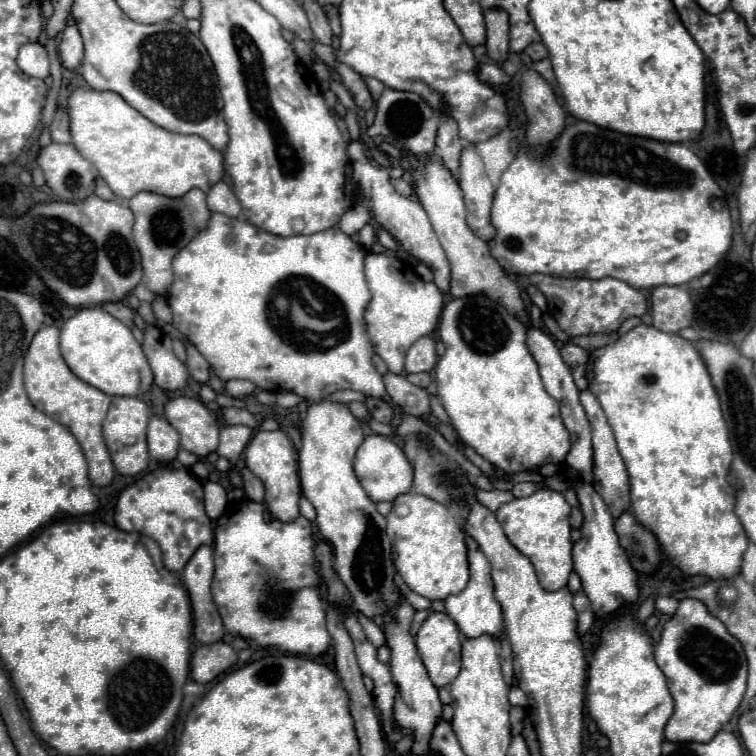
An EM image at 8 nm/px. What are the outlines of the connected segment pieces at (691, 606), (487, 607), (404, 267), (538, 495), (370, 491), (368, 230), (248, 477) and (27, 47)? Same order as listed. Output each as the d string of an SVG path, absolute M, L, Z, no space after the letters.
M686 598L680 602L672 620L666 622L666 626L662 630L662 638L656 646L654 658L656 658L656 664L660 666L660 670L664 672L670 694L674 698L674 714L670 716L668 724L664 728L666 738L670 742L708 742L708 740L712 740L712 736L732 718L732 714L740 706L740 700L746 690L748 664L746 664L740 642L736 642L736 638L732 638L732 634L728 634L728 630L724 630L724 624L718 618L712 618L712 614L708 614L708 608L700 600Z
M466 536L466 546L468 546L468 562L470 562L470 582L460 594L446 598L446 614L460 626L460 632L468 638L476 638L482 634L490 634L496 638L496 634L500 634L502 630L502 608L494 598L490 564L470 536Z
M366 254L366 280L372 294L372 300L366 308L366 326L368 336L374 346L374 352L386 362L392 374L404 372L404 356L412 342L424 334L432 334L440 310L444 306L444 296L434 282L424 282L416 272L396 256L386 254Z
M550 488L536 490L526 498L514 498L508 504L502 504L496 512L496 518L502 524L508 540L534 564L544 590L560 590L566 586L568 574L572 572L572 540L568 516L570 504L560 492Z
M370 434L360 444L356 458L354 458L354 472L356 472L362 488L374 502L384 502L384 500L392 502L396 496L406 494L412 488L412 476L414 476L412 464L408 462L408 458L404 456L402 448L396 442L380 436L380 434Z
M367 224L365 225L360 232L358 232L358 242L366 248L366 250L370 250L372 246L374 246L374 242L376 242L376 232L374 232L374 228Z
M246 466L242 468L242 478L244 478L244 492L246 492L246 496L248 496L250 500L262 502L262 500L264 500L264 492L266 492L262 480L258 480Z
M40 42L24 44L18 54L18 66L24 70L24 74L34 76L34 78L46 78L50 74L50 64L48 64L48 54L46 48Z

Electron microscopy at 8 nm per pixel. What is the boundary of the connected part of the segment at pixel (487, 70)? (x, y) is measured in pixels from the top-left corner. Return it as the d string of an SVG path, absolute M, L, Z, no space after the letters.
M480 64L478 66L478 78L486 84L504 84L510 80L498 64Z

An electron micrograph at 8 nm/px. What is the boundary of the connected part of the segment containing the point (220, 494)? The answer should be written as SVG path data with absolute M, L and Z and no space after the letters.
M216 482L204 484L204 506L206 510L224 510L228 504L226 490Z

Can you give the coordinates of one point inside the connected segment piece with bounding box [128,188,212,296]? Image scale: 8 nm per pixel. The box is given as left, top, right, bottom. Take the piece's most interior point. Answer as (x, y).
(163, 226)

